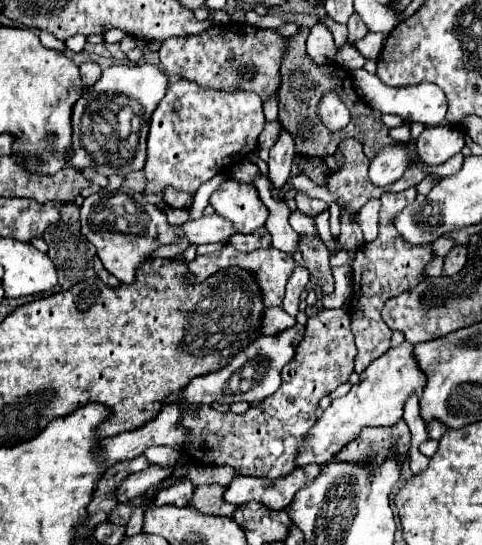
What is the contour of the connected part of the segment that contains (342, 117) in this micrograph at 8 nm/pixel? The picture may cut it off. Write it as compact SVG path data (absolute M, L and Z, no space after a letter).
M327 93L323 95L321 103L319 103L319 113L321 113L321 121L331 129L331 131L339 131L347 125L349 121L349 111L343 105L343 101L335 95L335 93Z

